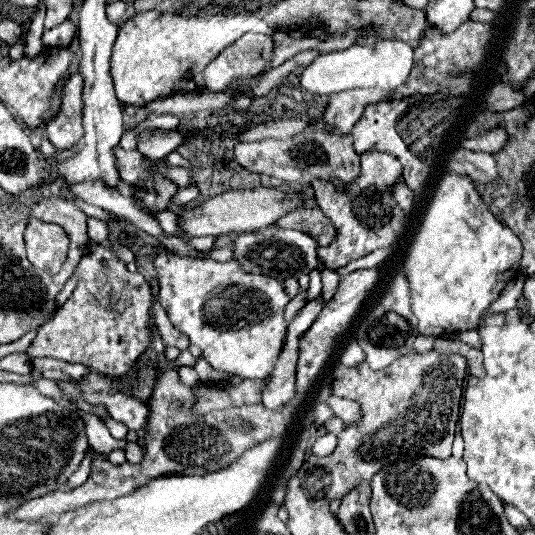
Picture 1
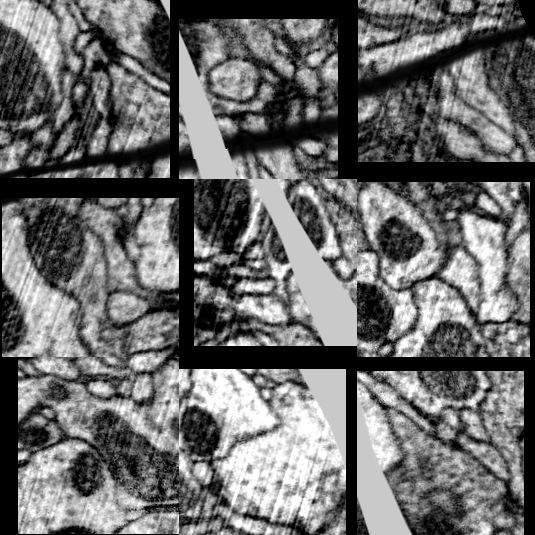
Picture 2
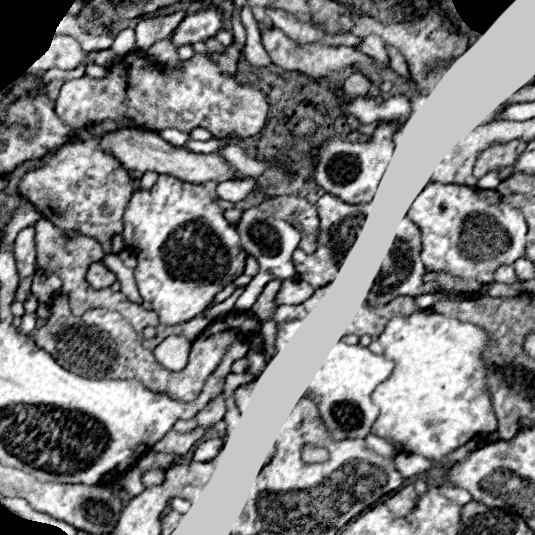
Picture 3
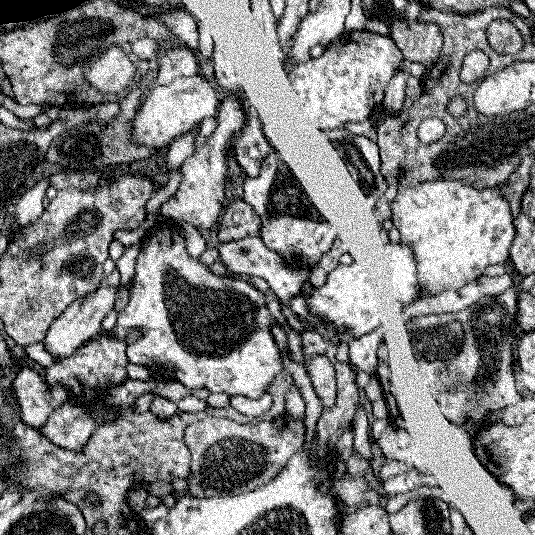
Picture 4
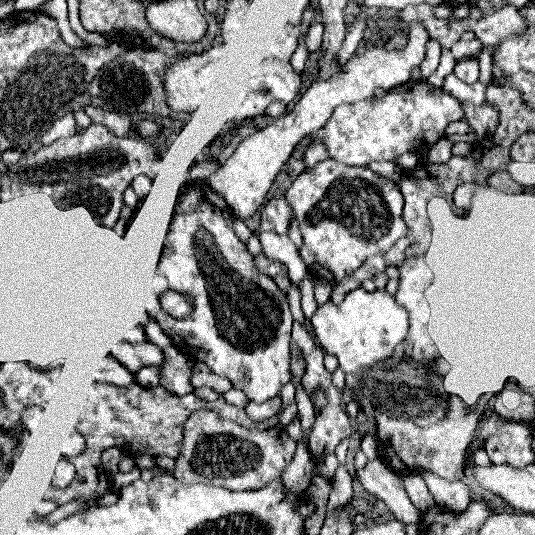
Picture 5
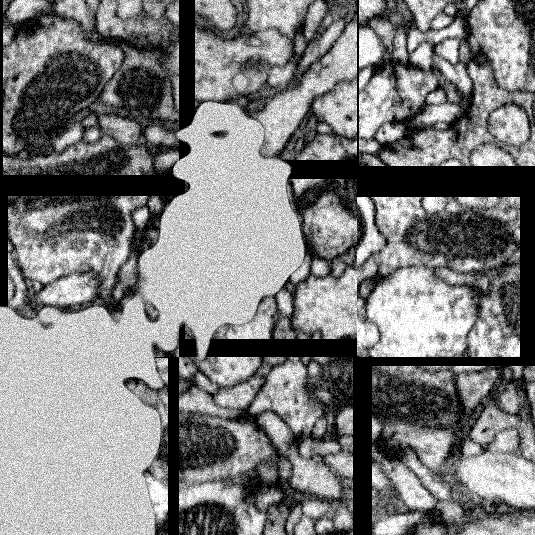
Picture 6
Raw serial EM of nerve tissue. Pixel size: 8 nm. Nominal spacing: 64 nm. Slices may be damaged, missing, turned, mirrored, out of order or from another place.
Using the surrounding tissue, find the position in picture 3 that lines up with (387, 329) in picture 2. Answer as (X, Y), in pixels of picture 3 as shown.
(409, 260)

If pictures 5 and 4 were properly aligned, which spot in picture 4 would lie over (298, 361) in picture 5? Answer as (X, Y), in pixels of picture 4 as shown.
(288, 349)

